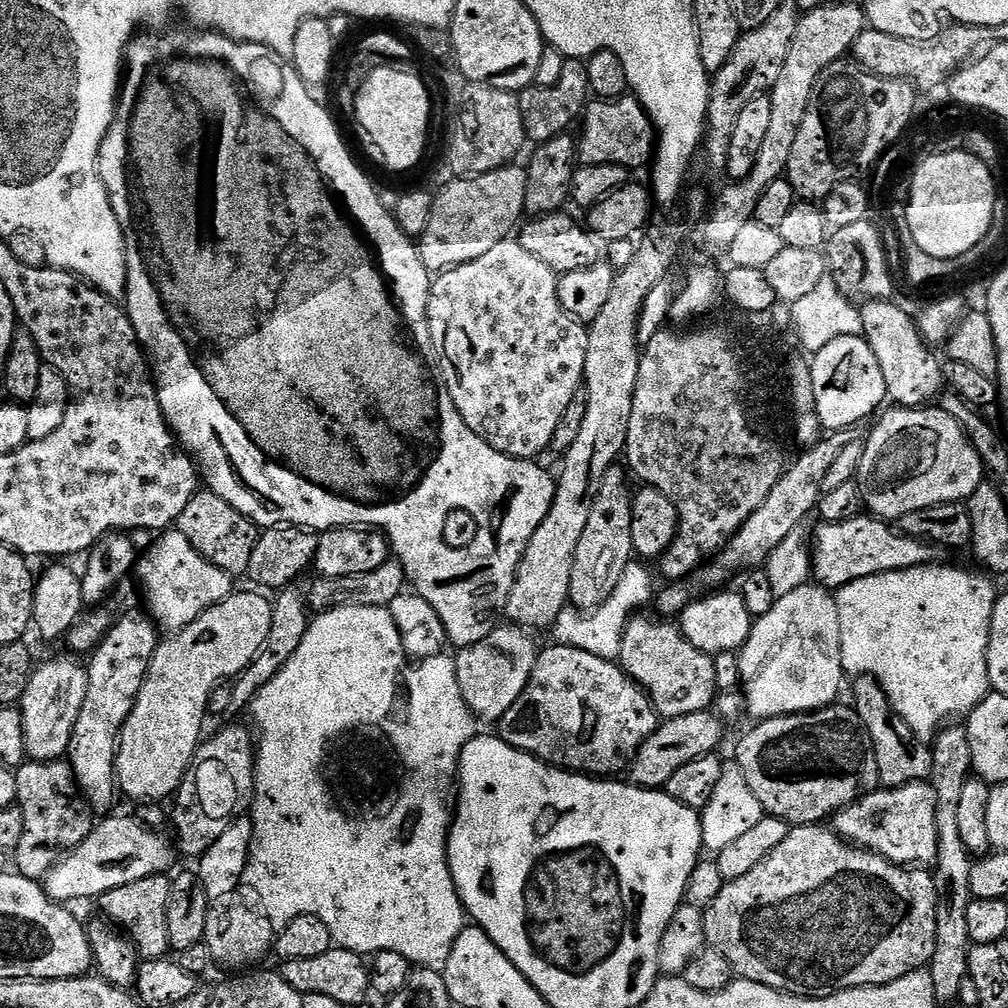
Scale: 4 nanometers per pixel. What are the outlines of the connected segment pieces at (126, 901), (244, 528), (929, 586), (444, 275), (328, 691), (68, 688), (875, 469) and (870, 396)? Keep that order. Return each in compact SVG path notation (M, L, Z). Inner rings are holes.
M157 874L150 878L142 878L138 882L130 882L130 886L118 886L118 890L110 890L106 895L99 897L98 904L104 913L105 921L123 930L128 939L136 945L136 951L144 960L163 960L169 955L172 943L168 937L168 907L172 893L172 880L167 875Z
M201 490L194 498L190 498L190 502L186 502L186 510L182 510L180 515L178 531L192 543L198 554L202 554L229 576L236 578L239 577L239 572L248 572L250 560L254 558L257 525L234 510L234 506L230 506L230 502L223 500L217 492Z
M940 563L858 578L835 593L845 673L852 678L873 676L906 726L925 742L935 740L951 716L967 717L989 696L988 639L998 599L998 591L987 575L967 572L964 568L947 568Z
M509 238L498 242L494 250L482 254L482 258L474 258L474 262L466 262L457 268L451 268L448 272L441 272L432 280L432 289L428 295L428 325L432 341L436 347L436 355L440 358L440 375L444 378L444 384L448 392L454 398L454 406L458 414L466 422L474 434L489 444L494 450L498 450L507 456L515 456L517 460L532 460L540 458L544 451L552 444L576 391L581 391L584 384L584 371L586 370L586 354L588 353L588 328L581 321L575 320L562 306L558 298L558 274L542 262L542 258L522 250L519 239Z
M331 608L328 612L319 613L309 623L308 632L302 638L297 652L253 699L251 714L260 727L260 736L258 732L254 797L255 840L252 843L246 880L264 895L264 900L268 903L267 915L280 926L289 924L299 916L317 916L322 918L322 922L326 922L333 945L361 954L402 954L402 958L406 958L413 966L443 970L454 950L455 940L466 927L464 904L454 886L454 878L448 865L448 834L454 819L450 805L454 800L460 756L464 753L464 747L478 736L478 720L472 715L466 698L462 696L455 659L451 655L441 654L428 660L413 662L404 651L398 626L387 608Z
M52 660L33 671L18 705L22 714L28 760L58 760L67 757L87 689L88 670L83 663L80 665L71 664L68 660Z
M925 406L922 408L898 408L893 407L892 412L888 412L872 428L868 440L863 441L864 452L860 456L860 467L858 469L858 483L864 495L864 507L871 515L885 522L899 522L906 514L914 514L914 510L926 510L930 506L939 504L955 504L967 501L969 496L978 490L980 484L985 483L986 469L980 460L980 455L974 450L974 446L968 440L968 435L962 430L962 426L950 414L946 414L944 409L939 406Z
M850 335L845 338L836 338L813 355L809 368L815 394L815 413L825 431L840 431L843 428L855 427L862 423L860 421L868 417L882 402L887 401L888 391L882 368L878 363L878 358L874 355L874 350L871 350L869 344L861 336Z

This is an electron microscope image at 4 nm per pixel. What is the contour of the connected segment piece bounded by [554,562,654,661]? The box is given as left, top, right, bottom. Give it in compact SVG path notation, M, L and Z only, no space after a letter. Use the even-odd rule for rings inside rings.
M640 562L629 564L624 572L624 577L620 580L620 584L614 590L614 594L601 608L587 614L581 612L575 606L564 608L554 625L555 639L559 643L570 645L571 648L586 650L590 654L598 654L598 658L615 661L622 650L622 640L628 621L632 619L637 610L643 609L640 607L648 599L649 603L654 596L654 588L652 592L652 576L643 567L647 568Z

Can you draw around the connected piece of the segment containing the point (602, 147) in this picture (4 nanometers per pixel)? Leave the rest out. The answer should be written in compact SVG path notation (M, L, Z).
M631 94L619 96L617 100L593 99L584 110L579 128L580 164L613 164L635 170L644 163L647 165L658 147L658 133L652 127L652 119L648 117L648 112L641 106L640 101Z

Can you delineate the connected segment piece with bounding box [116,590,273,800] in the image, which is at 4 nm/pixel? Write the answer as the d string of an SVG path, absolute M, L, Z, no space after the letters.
M233 591L221 604L206 610L193 624L169 635L157 647L146 678L142 682L142 690L138 694L134 710L120 739L116 779L123 795L125 792L132 800L164 800L177 791L175 788L183 780L185 783L196 758L196 749L200 747L205 735L204 715L209 715L213 690L244 673L264 651L268 635L271 634L273 601L259 596L264 595L259 591L256 592Z

